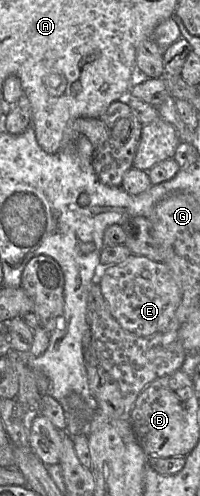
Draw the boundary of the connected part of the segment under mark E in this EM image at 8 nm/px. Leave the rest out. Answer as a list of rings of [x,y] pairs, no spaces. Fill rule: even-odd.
[[[130,254],[124,261],[101,267],[97,278],[109,310],[120,326],[140,337],[164,331],[180,304],[180,290],[163,261]]]

